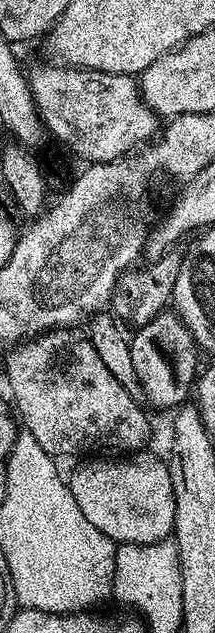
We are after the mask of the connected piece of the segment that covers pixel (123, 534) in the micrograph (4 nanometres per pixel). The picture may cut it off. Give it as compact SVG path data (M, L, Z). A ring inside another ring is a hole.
M136 451L126 459L92 459L82 464L68 482L82 515L117 544L149 545L167 540L174 523L171 466L149 451Z

